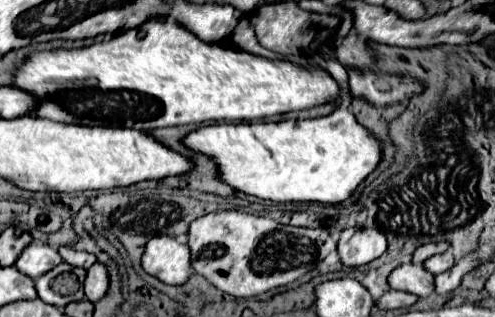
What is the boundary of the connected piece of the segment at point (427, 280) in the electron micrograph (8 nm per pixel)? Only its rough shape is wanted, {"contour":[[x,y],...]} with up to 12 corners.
{"contour":[[423,265],[391,271],[391,289],[417,297],[433,293],[433,275]]}

